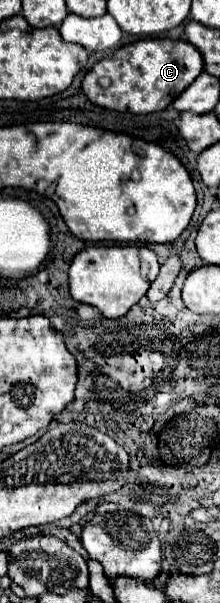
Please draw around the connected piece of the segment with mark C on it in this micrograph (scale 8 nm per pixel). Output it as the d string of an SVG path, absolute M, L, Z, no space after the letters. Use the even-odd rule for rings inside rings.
M139 39L135 43L123 45L115 49L109 57L101 59L93 65L93 69L83 79L85 95L101 107L113 111L129 111L129 113L153 113L161 111L173 103L173 99L195 81L195 77L203 71L201 53L187 41L173 39ZM109 77L111 85L101 87L99 79Z

